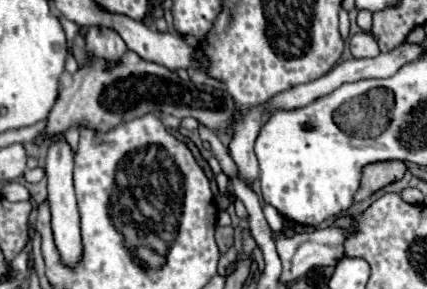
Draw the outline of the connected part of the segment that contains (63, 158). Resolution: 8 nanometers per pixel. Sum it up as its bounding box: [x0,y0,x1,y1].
[45,138,83,270]

